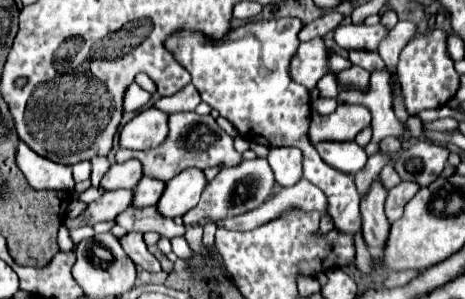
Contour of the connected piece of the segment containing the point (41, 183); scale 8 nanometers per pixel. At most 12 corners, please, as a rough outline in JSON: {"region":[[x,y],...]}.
{"region":[[18,142],[16,166],[36,190],[74,190],[70,166]]}

